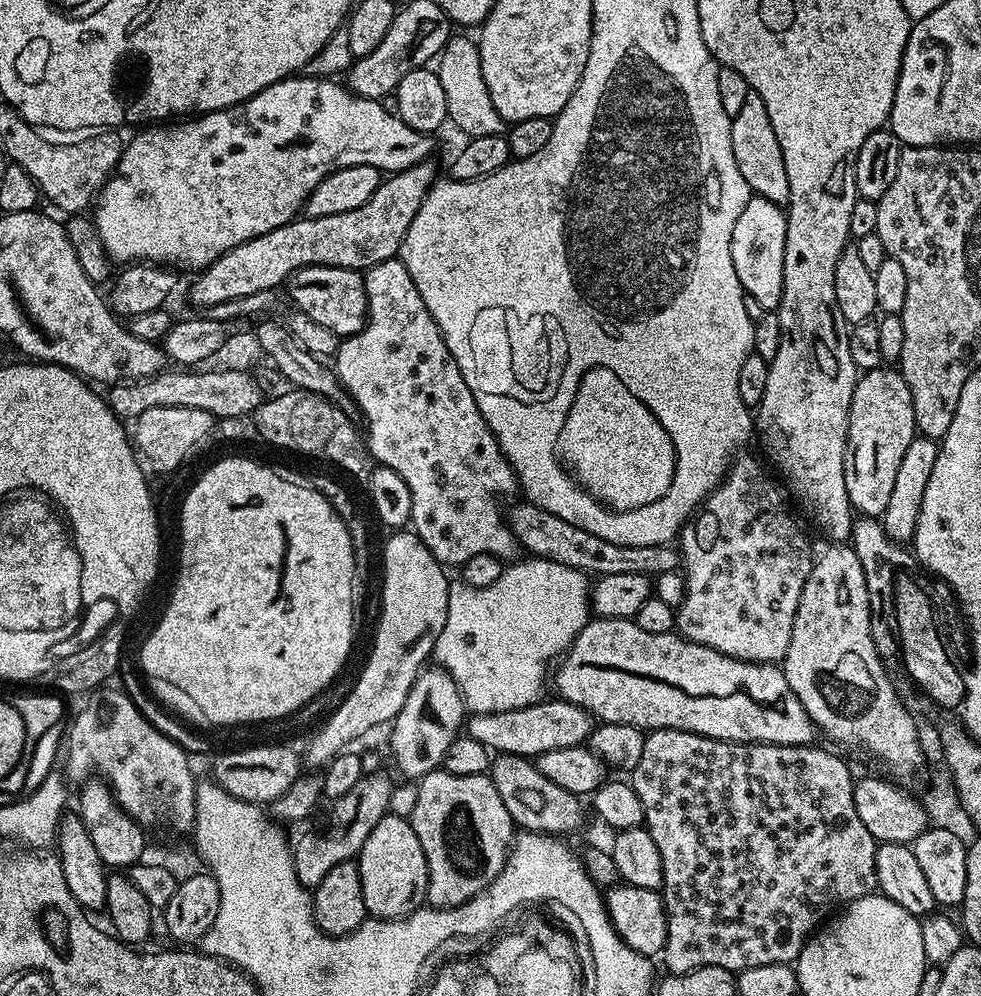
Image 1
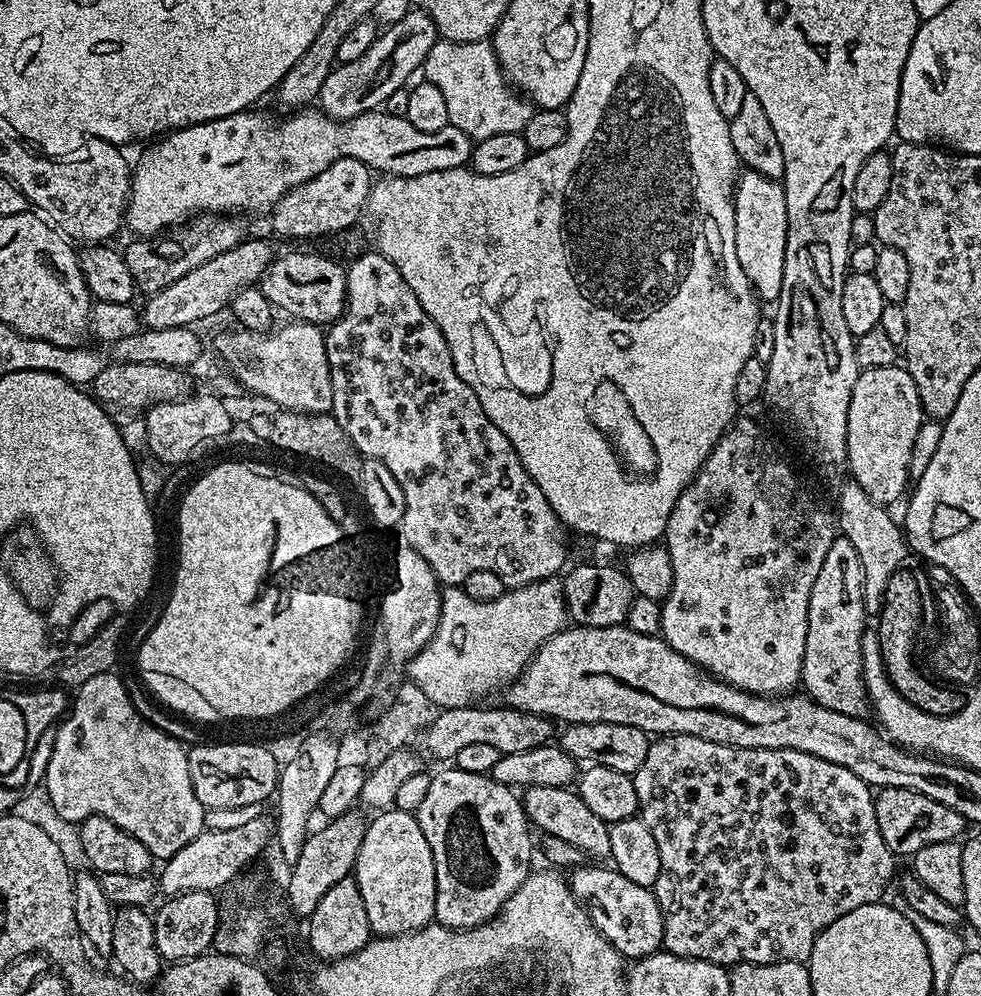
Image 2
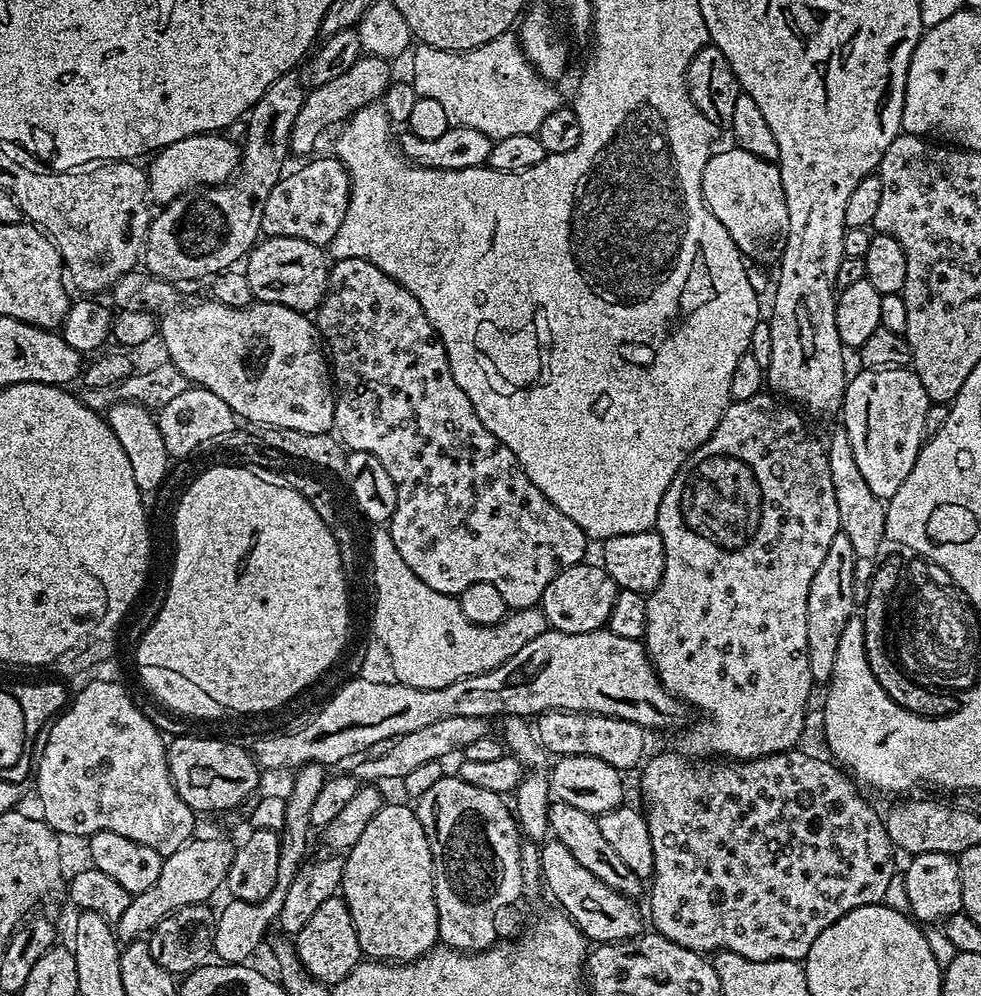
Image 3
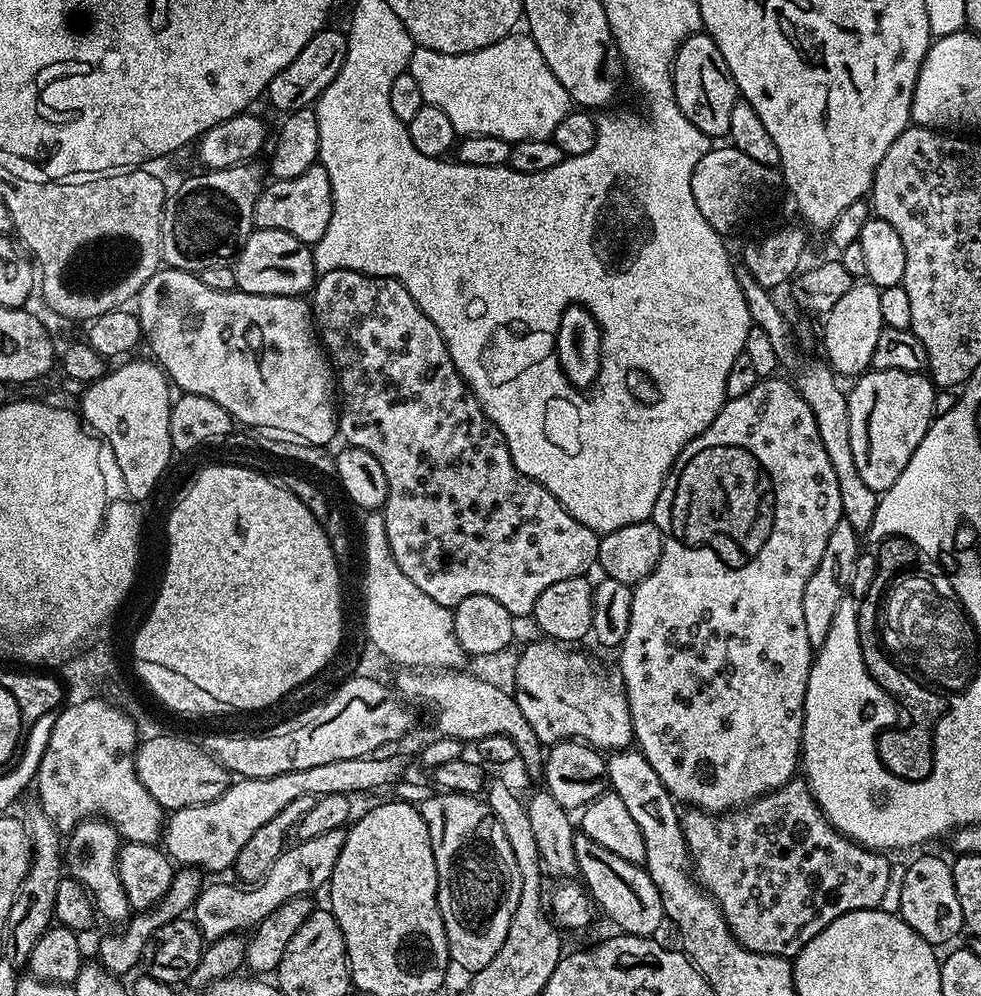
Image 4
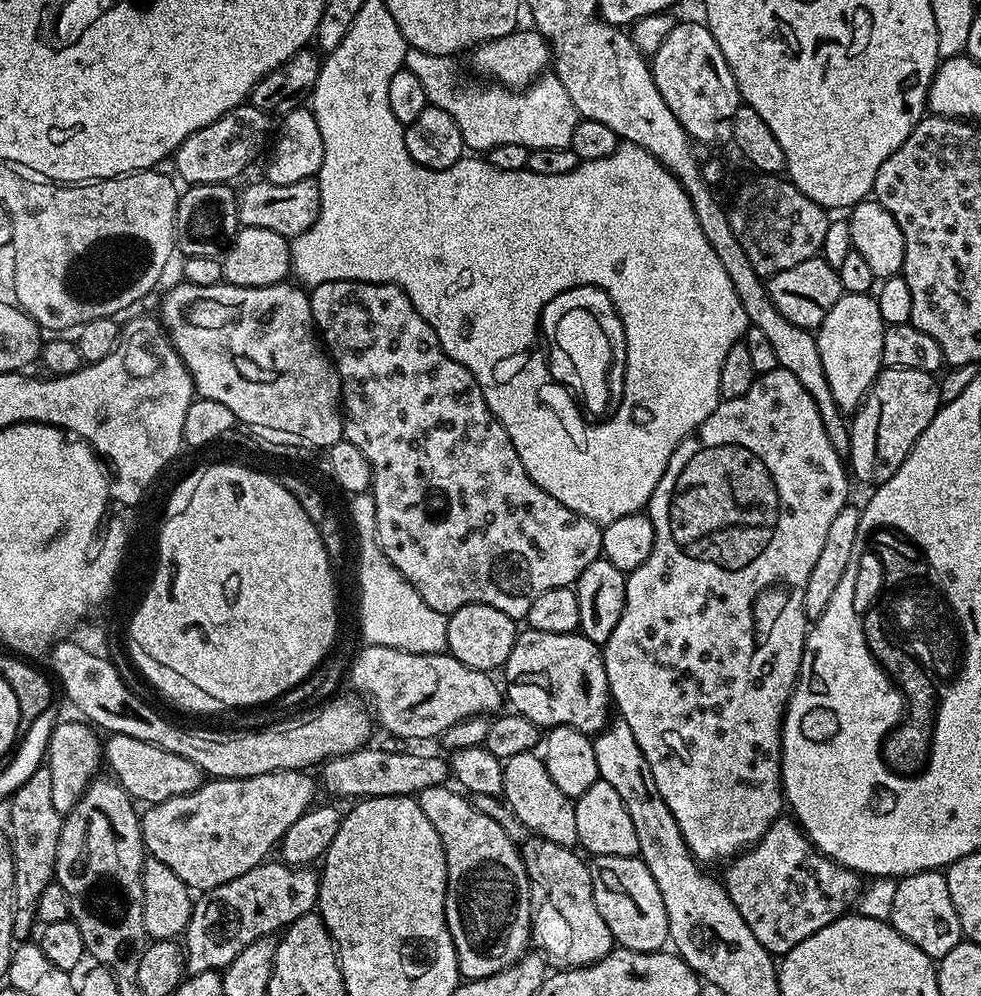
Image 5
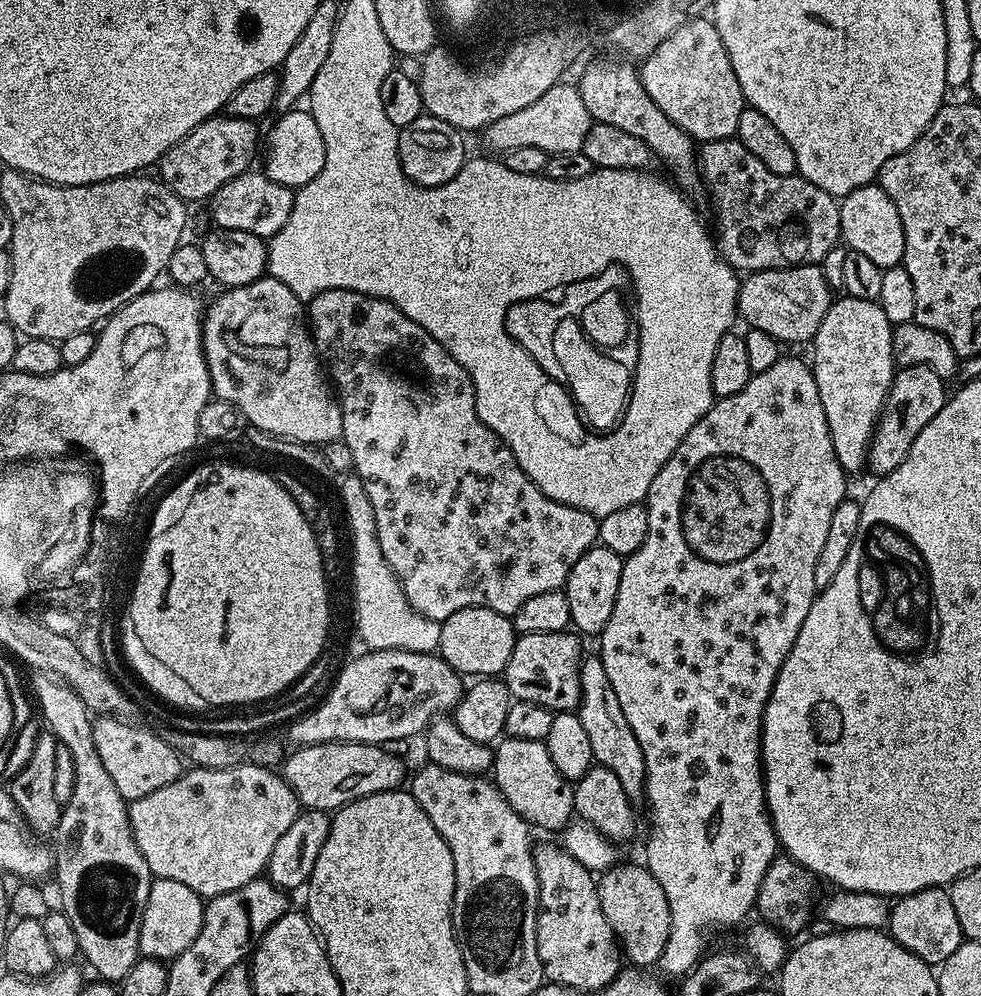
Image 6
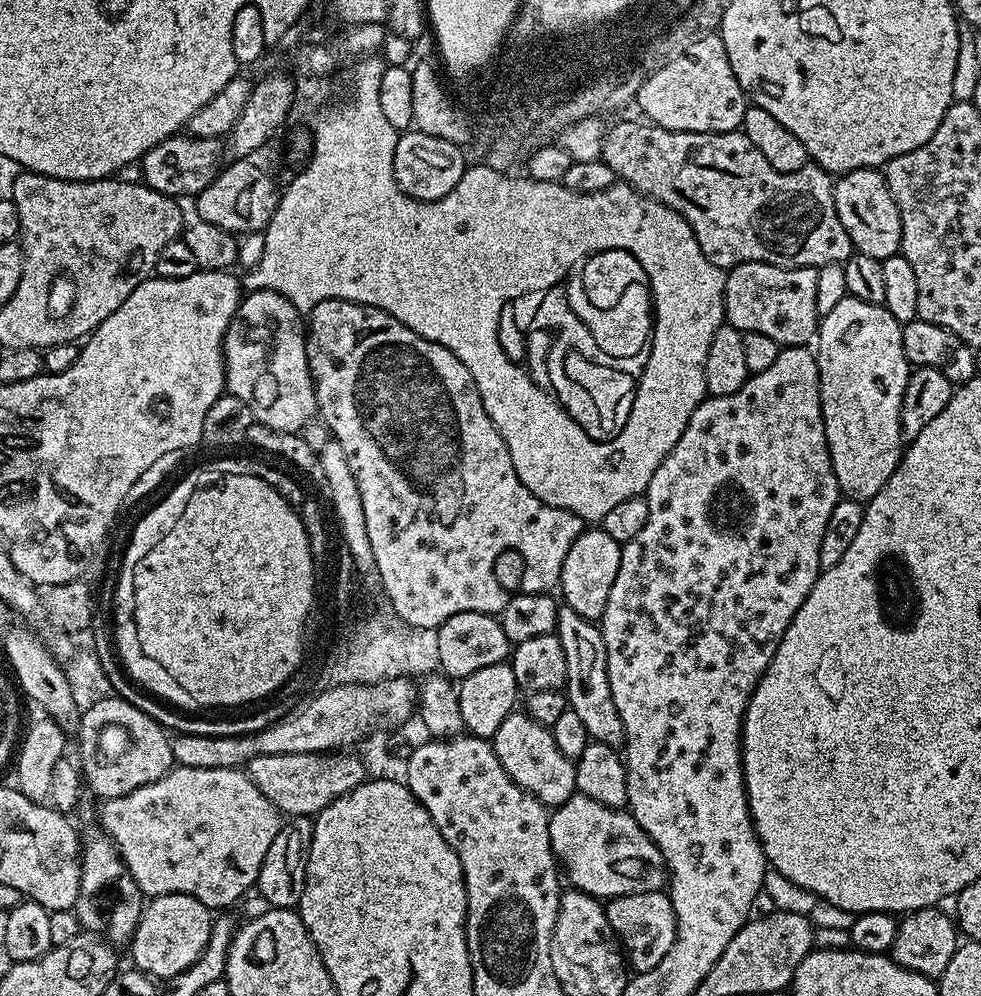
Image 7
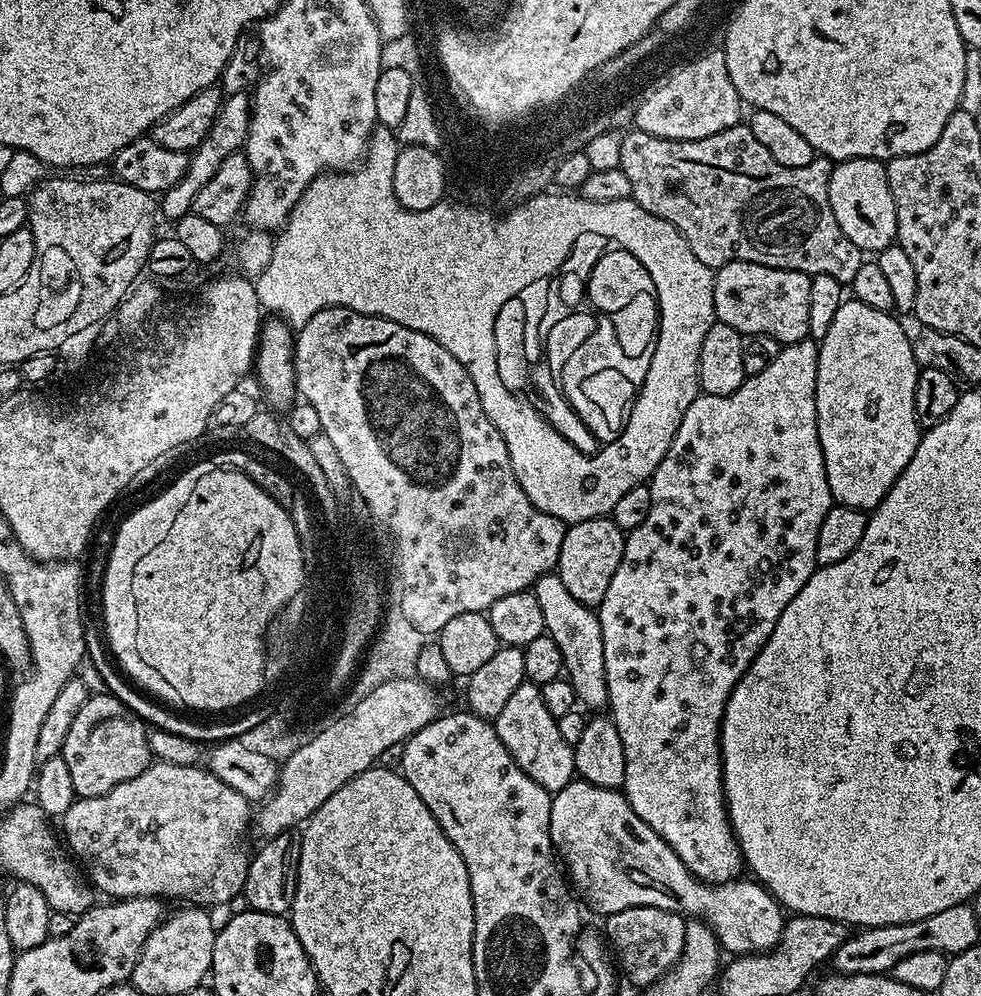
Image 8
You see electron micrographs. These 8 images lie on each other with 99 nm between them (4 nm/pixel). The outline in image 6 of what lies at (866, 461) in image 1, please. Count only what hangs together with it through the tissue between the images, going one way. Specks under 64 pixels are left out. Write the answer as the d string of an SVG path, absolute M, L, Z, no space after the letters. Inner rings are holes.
M926 366L900 368L893 375L892 385L884 400L884 409L880 411L880 421L876 423L872 440L868 444L866 468L873 472L873 477L888 476L898 470L898 466L902 466L910 446L914 446L914 438L918 438L918 434L922 434L925 426L936 417L938 410L942 410L946 399L944 388L946 381L938 378L938 374Z

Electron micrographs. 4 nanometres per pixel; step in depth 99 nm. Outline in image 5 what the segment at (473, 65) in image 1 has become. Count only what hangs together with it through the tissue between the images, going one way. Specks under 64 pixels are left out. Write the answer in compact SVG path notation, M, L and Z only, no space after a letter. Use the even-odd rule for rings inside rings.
M409 48L407 54L404 55L404 67L410 70L410 74L415 74L418 77L418 82L422 82L422 90L426 90L426 98L429 105L433 108L441 108L446 110L446 114L450 114L450 118L454 118L454 122L458 122L458 130L462 134L462 142L465 149L474 151L476 154L487 154L492 148L498 146L526 146L527 148L567 148L571 145L574 138L574 126L579 122L582 117L577 112L574 102L570 102L570 94L566 94L566 86L562 86L562 82L555 76L555 74L541 74L523 90L513 90L511 88L505 88L503 84L495 82L480 82L484 84L462 84L460 82L460 72L456 69L457 61L450 56L439 56L438 54L426 54L422 50L417 48Z

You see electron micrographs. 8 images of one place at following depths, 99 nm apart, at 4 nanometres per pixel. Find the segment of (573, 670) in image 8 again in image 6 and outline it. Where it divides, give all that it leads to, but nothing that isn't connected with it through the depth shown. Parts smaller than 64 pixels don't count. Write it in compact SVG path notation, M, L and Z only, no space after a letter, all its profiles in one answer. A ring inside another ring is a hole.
M585 655L580 661L580 707L578 715L586 734L590 734L590 750L592 759L599 767L614 770L622 790L626 790L628 799L636 802L641 799L646 782L646 762L642 754L642 746L638 746L638 738L634 738L634 730L630 730L630 722L626 722L626 714L622 714L622 706L618 706L618 694L614 694L614 686L610 686L610 678L606 675L606 666L599 655Z

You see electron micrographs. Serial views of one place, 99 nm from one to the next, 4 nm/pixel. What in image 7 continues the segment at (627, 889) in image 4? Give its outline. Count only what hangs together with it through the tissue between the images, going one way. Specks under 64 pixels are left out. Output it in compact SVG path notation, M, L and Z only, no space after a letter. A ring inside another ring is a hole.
M667 891L631 892L625 896L615 896L613 900L607 901L606 911L627 963L631 967L633 964L637 973L658 966L658 962L666 958L666 950L670 950L676 937L676 915L672 897Z

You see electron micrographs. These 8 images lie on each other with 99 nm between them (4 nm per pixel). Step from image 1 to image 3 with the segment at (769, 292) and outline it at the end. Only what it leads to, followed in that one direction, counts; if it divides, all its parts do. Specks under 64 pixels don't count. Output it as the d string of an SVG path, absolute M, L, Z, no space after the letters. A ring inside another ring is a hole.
M730 146L728 150L715 151L707 160L702 174L703 198L708 208L734 238L735 246L741 255L754 259L762 266L775 263L784 253L785 242L789 234L789 211L786 205L785 190L782 188L779 165L773 161L758 158L741 148Z

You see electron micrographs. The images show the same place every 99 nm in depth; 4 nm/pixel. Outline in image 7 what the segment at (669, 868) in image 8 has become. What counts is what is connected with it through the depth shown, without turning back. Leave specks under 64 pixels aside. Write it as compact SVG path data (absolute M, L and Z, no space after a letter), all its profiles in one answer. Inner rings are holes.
M577 794L553 809L548 829L559 867L567 879L572 879L571 887L577 891L607 902L615 896L658 892L665 887L662 854L627 810L607 808L602 802L594 802L594 798Z

